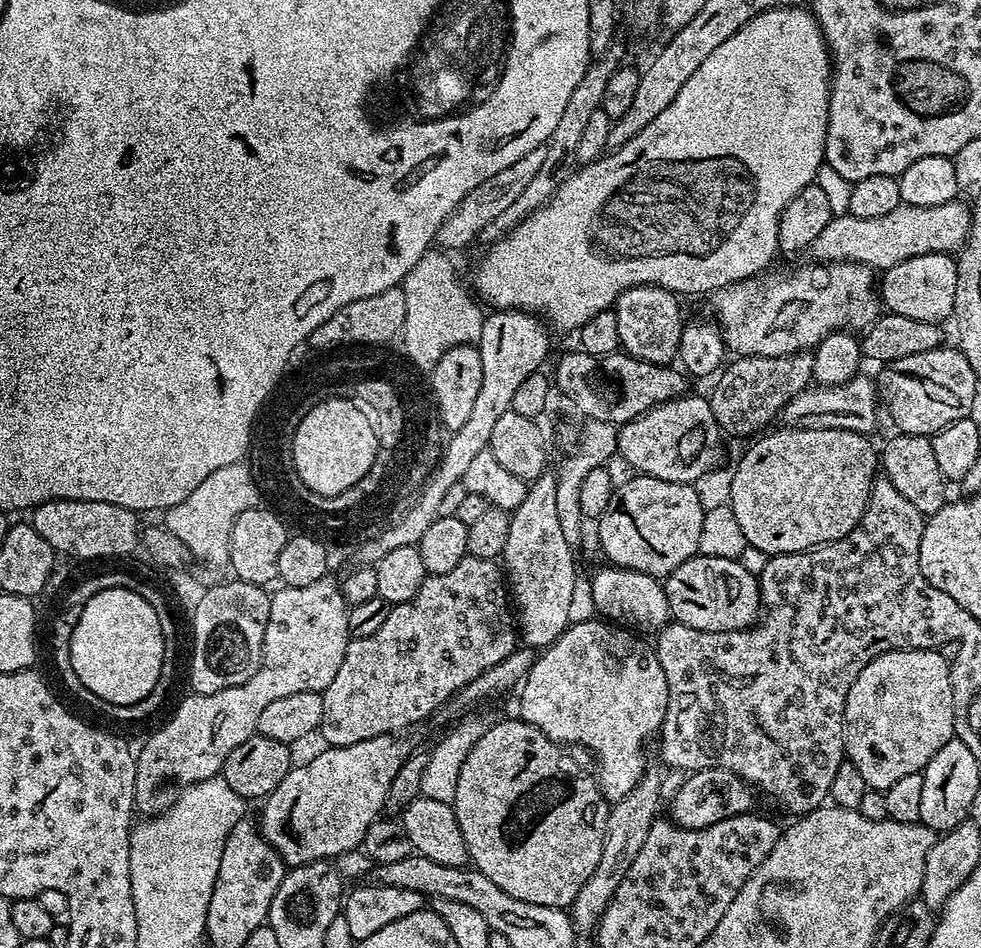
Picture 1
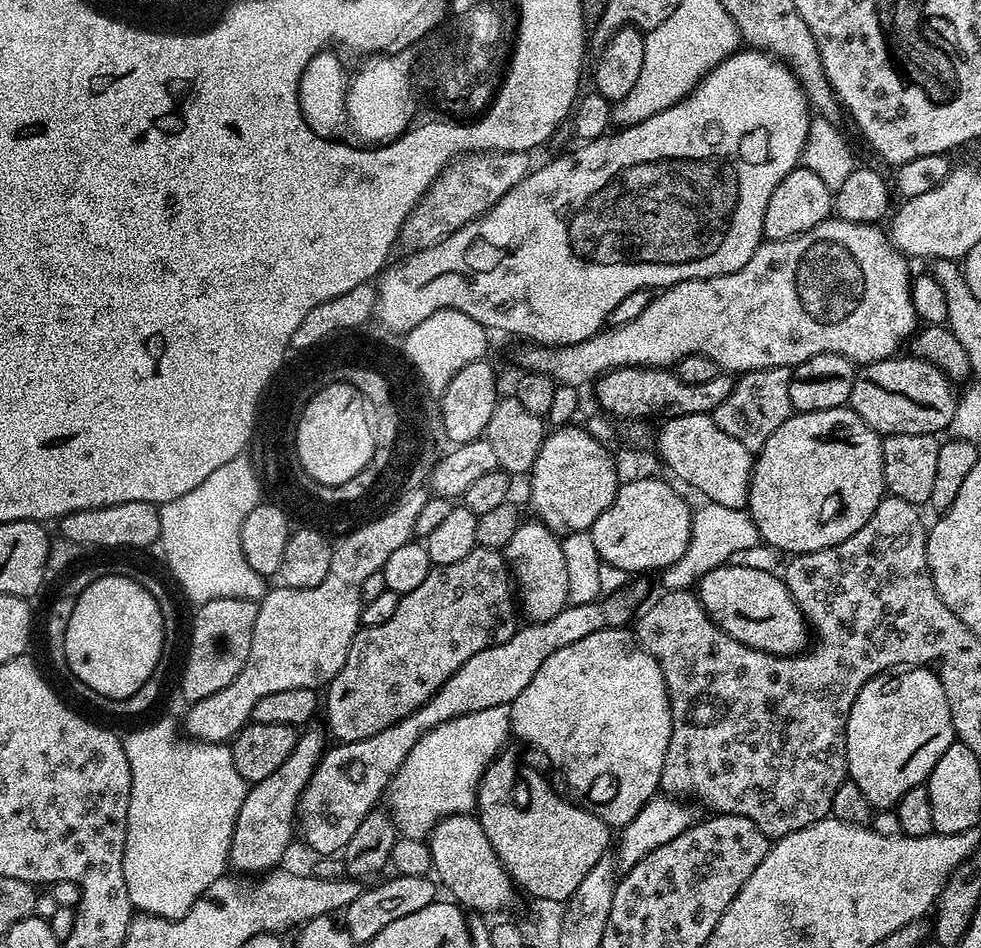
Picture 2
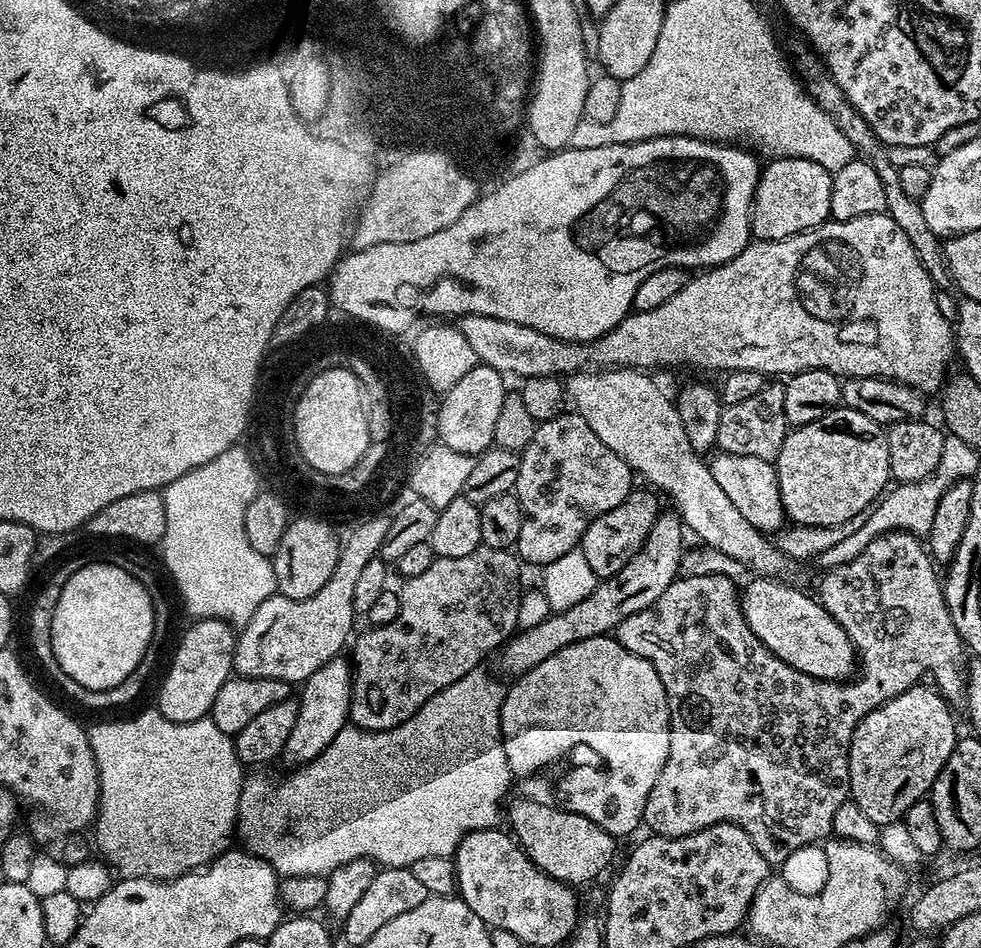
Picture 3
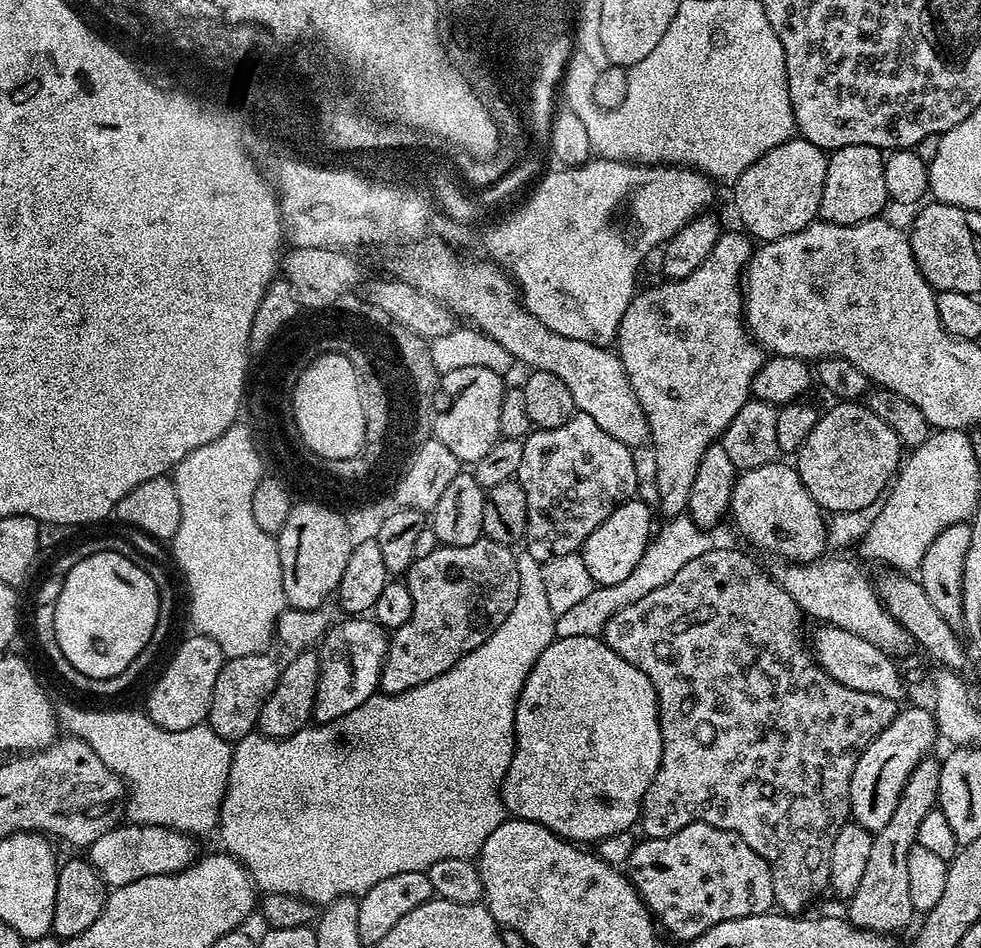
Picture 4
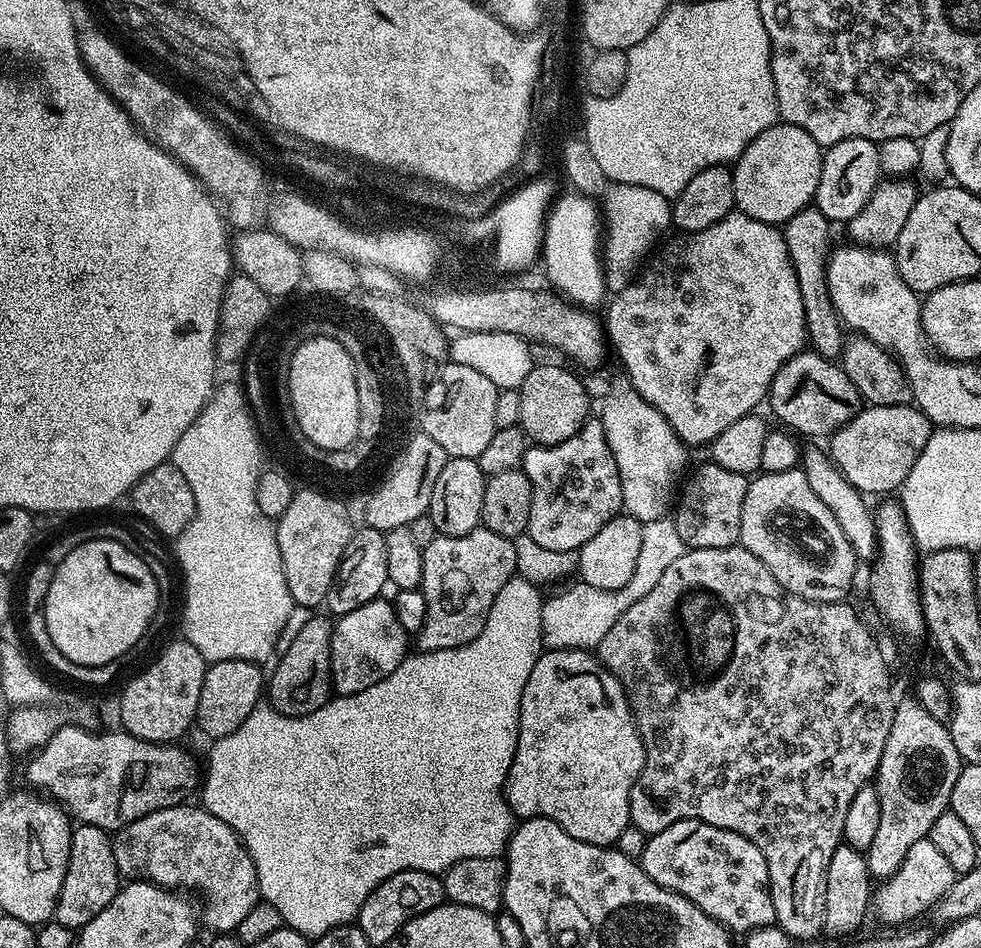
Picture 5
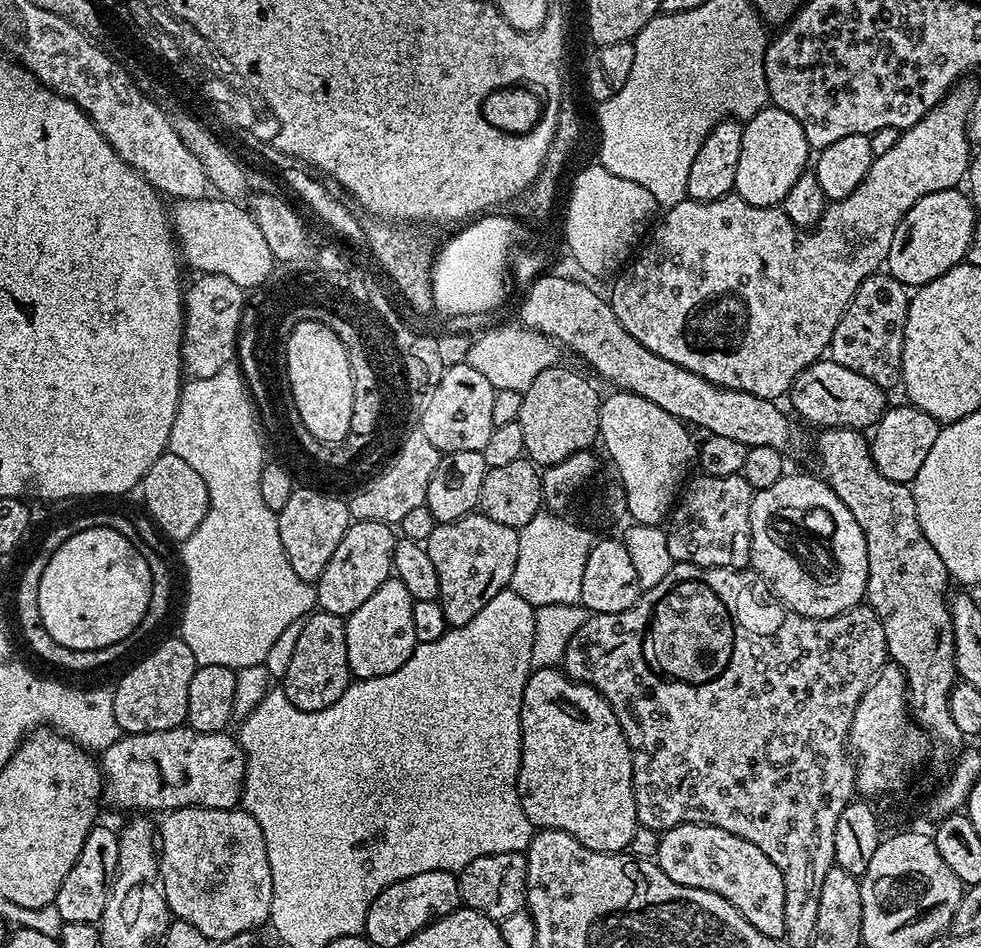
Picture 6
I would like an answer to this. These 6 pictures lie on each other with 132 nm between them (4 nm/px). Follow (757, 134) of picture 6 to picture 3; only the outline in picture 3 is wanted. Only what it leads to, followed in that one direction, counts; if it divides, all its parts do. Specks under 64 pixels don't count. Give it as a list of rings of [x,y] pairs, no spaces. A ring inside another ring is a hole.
[[[810,158],[769,159],[760,169],[752,198],[752,236],[758,240],[781,240],[825,223],[831,217],[833,173]]]

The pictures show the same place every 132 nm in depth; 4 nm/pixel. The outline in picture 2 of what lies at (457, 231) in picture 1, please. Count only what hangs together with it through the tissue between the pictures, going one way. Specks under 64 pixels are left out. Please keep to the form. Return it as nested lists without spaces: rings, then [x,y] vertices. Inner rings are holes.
[[[474,152],[453,160],[445,168],[444,173],[433,182],[427,194],[420,199],[418,206],[414,206],[414,210],[406,218],[400,231],[399,243],[405,244],[408,250],[429,248],[442,242],[442,238],[462,230],[462,226],[466,226],[472,220],[477,220],[485,212],[489,212],[506,193],[514,190],[514,186],[518,186],[518,182],[522,182],[528,177],[530,171],[528,159],[530,156],[527,152]]]

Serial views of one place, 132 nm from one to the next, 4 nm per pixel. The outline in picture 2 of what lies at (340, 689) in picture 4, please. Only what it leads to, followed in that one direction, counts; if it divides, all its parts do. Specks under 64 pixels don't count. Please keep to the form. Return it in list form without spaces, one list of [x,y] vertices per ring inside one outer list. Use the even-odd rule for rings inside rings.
[[[305,727],[297,735],[294,750],[290,750],[290,758],[286,758],[286,762],[282,762],[282,766],[278,766],[278,770],[274,770],[270,778],[262,778],[262,782],[249,787],[242,802],[242,810],[238,810],[230,842],[228,868],[233,873],[263,874],[273,871],[279,865],[276,863],[287,854],[288,843],[291,842],[292,836],[294,840],[294,825],[298,820],[300,795],[302,790],[306,790],[318,762],[326,751],[325,733],[323,731],[320,733],[318,729],[312,727]]]

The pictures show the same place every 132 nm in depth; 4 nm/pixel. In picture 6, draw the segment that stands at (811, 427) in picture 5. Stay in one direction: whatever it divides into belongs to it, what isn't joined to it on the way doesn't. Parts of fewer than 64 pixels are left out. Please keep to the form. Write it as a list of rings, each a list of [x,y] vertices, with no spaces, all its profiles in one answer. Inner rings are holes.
[[[830,358],[814,361],[802,374],[798,374],[792,383],[791,411],[801,416],[808,424],[817,424],[817,429],[854,428],[857,430],[871,429],[884,417],[890,401],[887,400],[885,389],[880,388],[870,378],[862,378],[862,374],[854,374],[854,370],[846,370],[838,362]]]

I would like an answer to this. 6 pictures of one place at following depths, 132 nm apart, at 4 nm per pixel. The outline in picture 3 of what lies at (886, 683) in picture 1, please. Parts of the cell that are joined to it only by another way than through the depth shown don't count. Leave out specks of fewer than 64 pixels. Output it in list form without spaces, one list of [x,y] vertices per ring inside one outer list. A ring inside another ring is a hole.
[[[915,686],[890,698],[858,722],[850,746],[848,791],[875,824],[903,821],[914,802],[931,793],[934,782],[954,750],[958,733],[950,704],[935,687]]]

